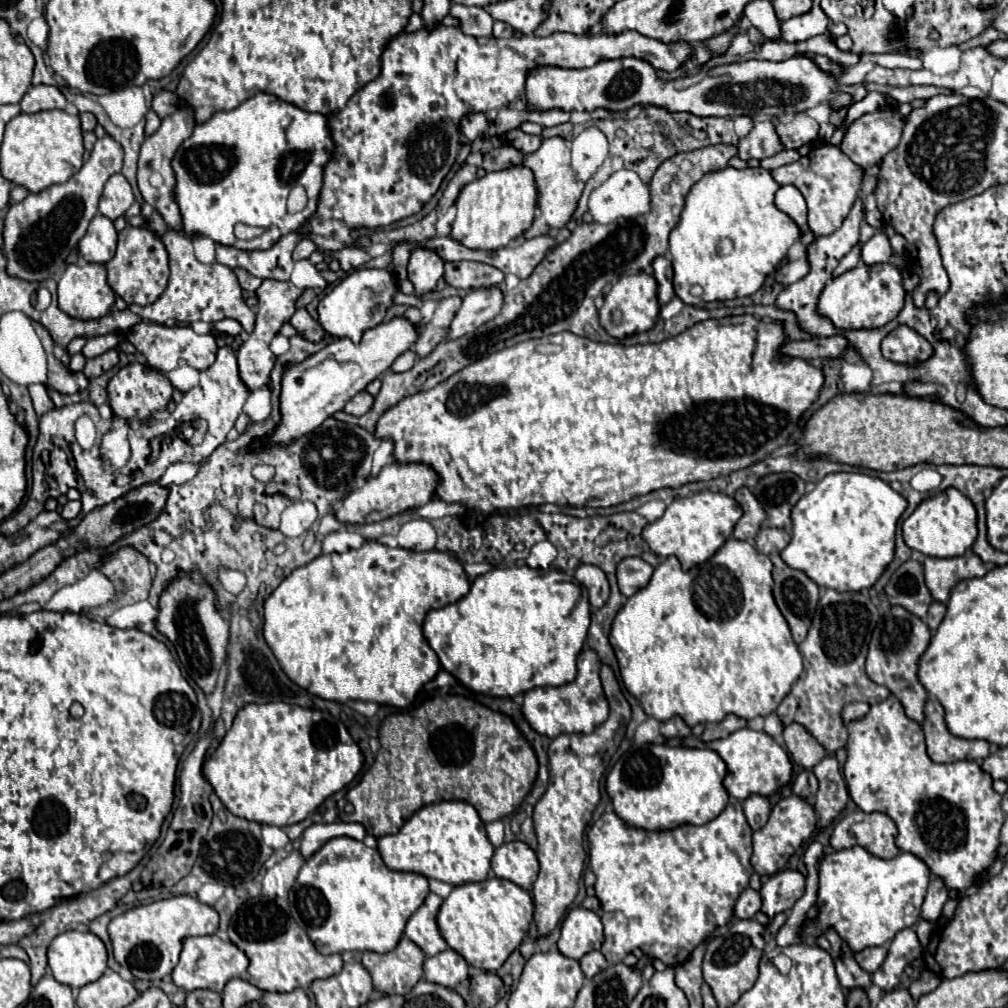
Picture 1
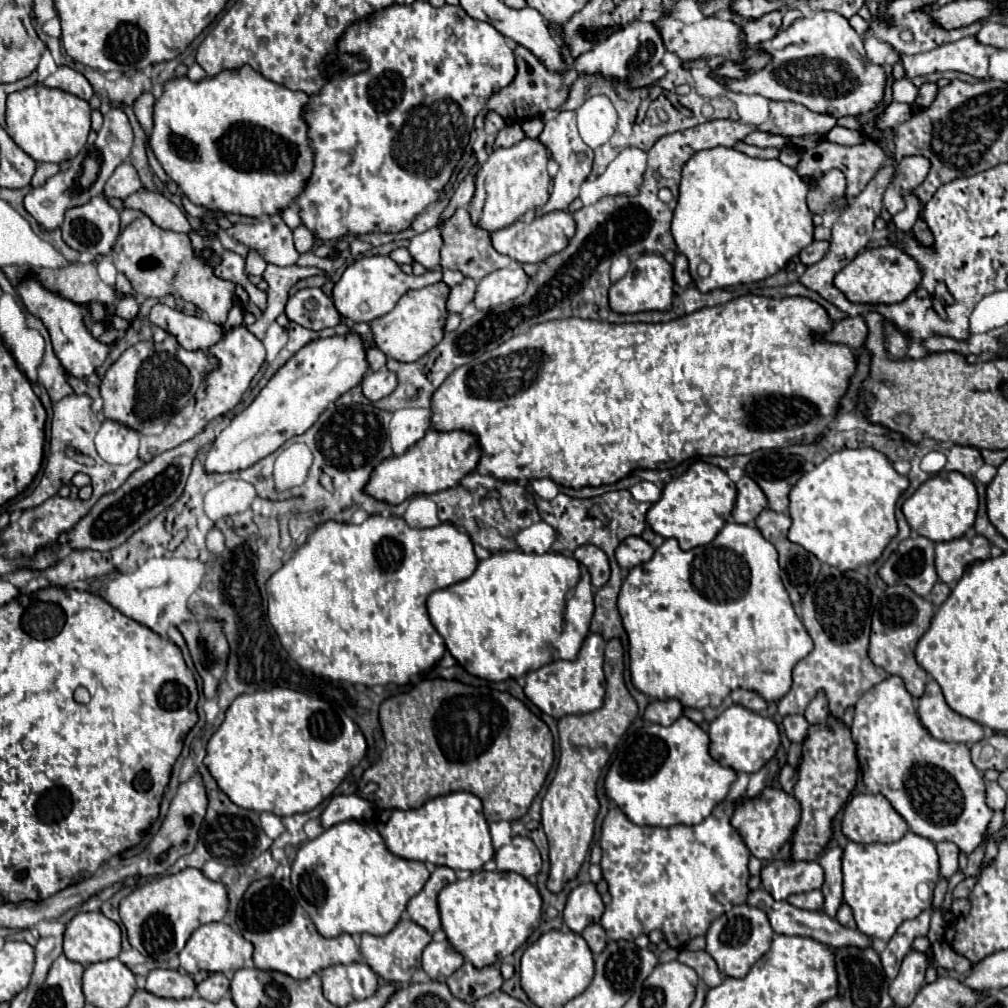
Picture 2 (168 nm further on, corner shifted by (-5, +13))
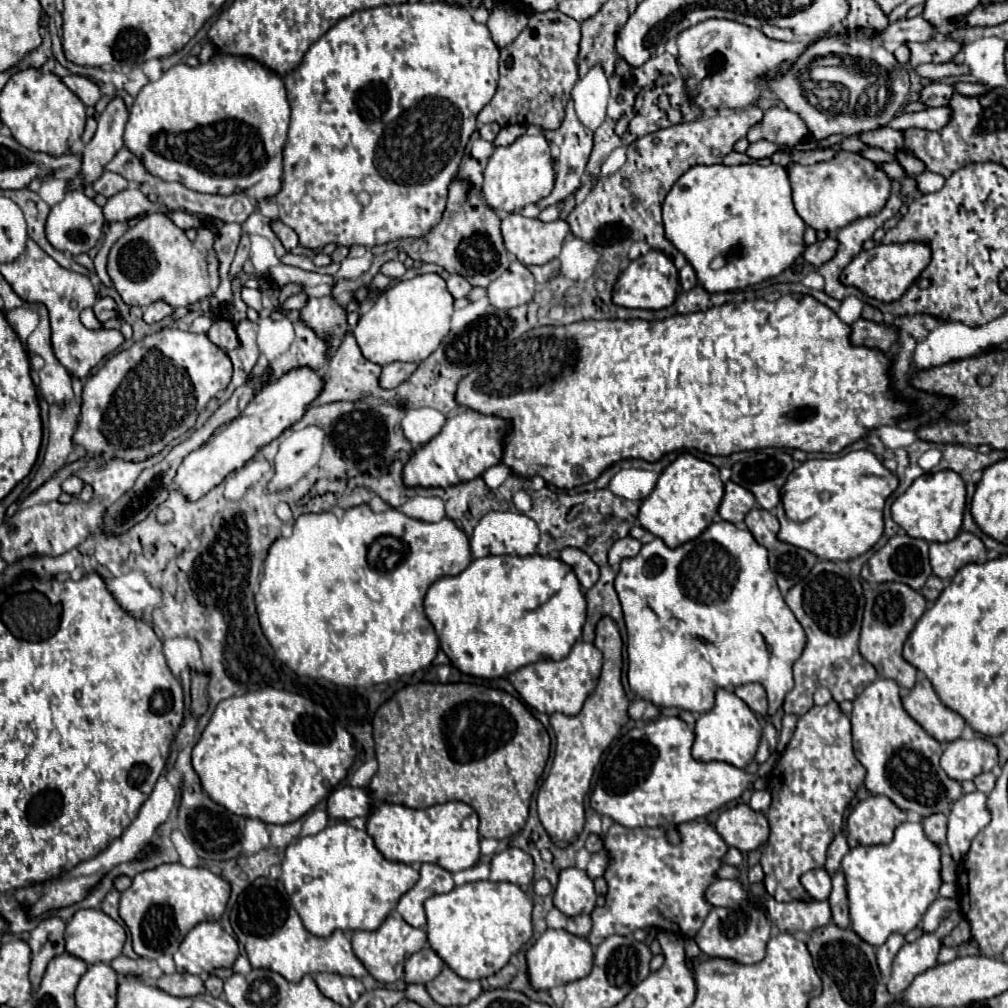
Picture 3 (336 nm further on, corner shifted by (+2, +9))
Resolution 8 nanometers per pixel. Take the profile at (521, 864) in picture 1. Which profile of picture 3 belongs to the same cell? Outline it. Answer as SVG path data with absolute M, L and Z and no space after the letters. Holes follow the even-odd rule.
M509 847L491 859L491 881L509 881L525 887L533 881L533 859L519 847Z

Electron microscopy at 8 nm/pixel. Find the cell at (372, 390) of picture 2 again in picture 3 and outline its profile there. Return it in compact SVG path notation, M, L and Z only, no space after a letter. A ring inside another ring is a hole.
M389 363L383 367L383 373L379 377L379 387L381 389L395 389L399 383L403 383L413 371L417 363Z

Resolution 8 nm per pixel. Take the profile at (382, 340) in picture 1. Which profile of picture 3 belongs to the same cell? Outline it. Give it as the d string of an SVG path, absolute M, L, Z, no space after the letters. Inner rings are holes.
M295 367L275 383L267 383L267 387L263 387L263 391L259 391L259 395L251 399L251 403L241 411L239 417L225 423L223 427L217 427L207 443L203 443L183 459L175 477L183 495L189 501L197 501L215 485L219 485L231 471L241 469L249 459L255 457L259 449L277 439L293 423L301 421L307 405L317 399L319 391L323 391L323 377L317 375L317 371L311 367Z

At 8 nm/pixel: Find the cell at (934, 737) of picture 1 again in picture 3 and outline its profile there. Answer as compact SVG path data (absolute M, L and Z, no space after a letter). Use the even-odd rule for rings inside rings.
M927 677L917 679L915 687L903 697L903 707L939 743L959 739L965 729L965 719L941 703Z

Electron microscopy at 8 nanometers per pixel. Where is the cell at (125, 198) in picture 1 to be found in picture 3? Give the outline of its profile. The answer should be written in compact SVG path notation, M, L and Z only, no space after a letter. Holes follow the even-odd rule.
M105 171L105 173L101 175L101 179L97 179L97 181L93 183L93 189L95 189L99 195L105 195L107 199L113 197L113 195L117 195L117 193L121 193L121 191L127 189L127 187L129 187L127 179L123 179L123 177L117 175L117 173L111 173L111 171Z

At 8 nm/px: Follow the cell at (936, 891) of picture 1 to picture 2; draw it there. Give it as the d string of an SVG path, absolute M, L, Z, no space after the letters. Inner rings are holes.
M940 841L936 851L940 855L940 875L950 879L958 871L958 847L952 841Z

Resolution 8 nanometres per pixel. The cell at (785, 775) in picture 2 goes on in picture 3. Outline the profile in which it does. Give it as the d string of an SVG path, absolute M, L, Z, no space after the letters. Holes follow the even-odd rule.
M767 789L755 791L753 797L751 797L751 801L749 801L749 805L751 805L755 811L767 811L769 803L771 803L771 791L767 791Z

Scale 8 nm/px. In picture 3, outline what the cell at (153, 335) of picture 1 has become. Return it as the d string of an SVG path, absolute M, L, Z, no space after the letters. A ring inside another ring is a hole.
M155 301L143 311L143 321L145 323L159 323L169 315L171 315L171 307L167 303L163 303L163 301Z

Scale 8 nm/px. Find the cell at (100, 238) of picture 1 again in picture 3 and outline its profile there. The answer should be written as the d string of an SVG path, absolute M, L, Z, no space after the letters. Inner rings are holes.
M69 191L61 203L51 207L45 231L49 243L57 251L81 255L81 253L89 253L89 249L93 249L99 243L103 235L103 227L105 227L105 217L101 207L93 199L89 199L83 191Z

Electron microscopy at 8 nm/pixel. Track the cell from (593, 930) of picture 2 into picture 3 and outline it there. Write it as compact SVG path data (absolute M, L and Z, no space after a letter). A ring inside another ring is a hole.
M577 915L573 919L567 919L567 931L577 937L587 937L591 931L591 917L589 915Z

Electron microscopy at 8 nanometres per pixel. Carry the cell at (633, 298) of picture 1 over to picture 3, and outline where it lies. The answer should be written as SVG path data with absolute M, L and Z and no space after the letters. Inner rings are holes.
M651 249L647 255L629 263L629 267L619 275L613 287L613 303L627 309L665 309L673 305L679 287L679 275L673 261L661 253Z

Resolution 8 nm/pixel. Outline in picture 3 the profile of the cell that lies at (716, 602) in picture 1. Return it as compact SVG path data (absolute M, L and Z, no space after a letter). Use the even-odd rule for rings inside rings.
M719 521L719 523L713 523L711 527L707 527L697 541L689 541L677 549L669 549L661 539L655 537L651 543L641 547L639 555L635 555L633 559L621 561L621 569L615 579L615 589L619 595L621 607L623 607L623 617L625 617L625 627L627 627L627 655L629 655L627 679L629 679L629 687L635 695L639 695L641 699L651 701L653 705L659 705L659 707L679 707L679 709L701 715L701 713L711 711L717 689L735 689L745 683L761 683L767 693L771 715L781 707L787 691L791 691L791 687L793 687L791 667L803 653L807 637L805 637L803 627L799 625L799 621L795 619L791 609L785 605L785 601L779 593L779 587L777 587L775 577L767 563L767 549L763 545L759 545L747 529L739 529L737 525L727 523L727 521ZM649 561L653 561L653 571L645 573L645 567L649 565Z

